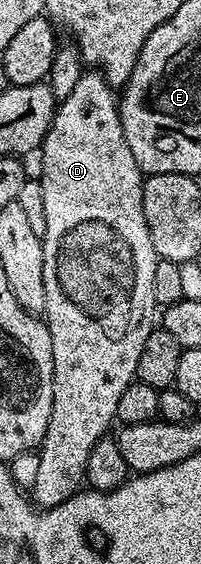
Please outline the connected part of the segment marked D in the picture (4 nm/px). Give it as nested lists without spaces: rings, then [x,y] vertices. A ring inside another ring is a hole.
[[[84,72],[77,82],[76,88],[68,97],[57,103],[54,119],[50,131],[40,147],[42,154],[42,174],[40,181],[44,188],[44,224],[46,231],[42,237],[44,248],[44,300],[46,308],[44,321],[52,336],[52,360],[54,361],[54,375],[52,376],[52,416],[48,420],[48,432],[44,436],[40,449],[40,469],[36,471],[36,480],[32,487],[35,507],[50,510],[54,506],[64,504],[73,494],[83,489],[88,468],[88,456],[92,456],[92,448],[100,439],[107,437],[110,421],[117,419],[116,404],[120,404],[120,396],[128,384],[135,381],[140,352],[144,352],[144,340],[148,340],[151,330],[156,326],[156,303],[152,296],[152,279],[156,277],[156,264],[159,256],[152,248],[152,236],[148,232],[148,224],[144,220],[142,207],[142,184],[144,175],[138,169],[136,160],[132,156],[132,148],[124,140],[122,125],[118,119],[118,103],[115,91],[106,83],[106,78],[100,72]]]

